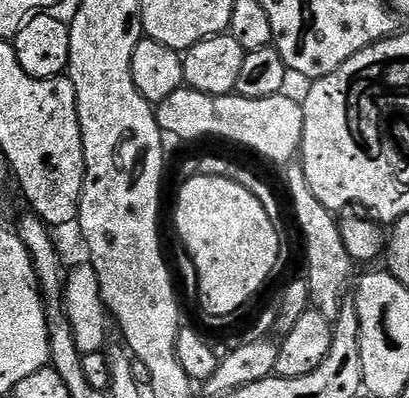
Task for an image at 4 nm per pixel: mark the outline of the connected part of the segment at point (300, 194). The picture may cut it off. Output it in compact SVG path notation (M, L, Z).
M288 165L285 172L287 172L287 190L291 193L291 206L295 209L295 222L299 225L300 232L303 233L304 244L307 245L307 271L305 271L305 277L311 293L311 306L319 310L321 316L325 316L325 320L334 323L339 316L339 309L345 298L343 293L347 290L347 277L351 274L353 261L345 248L345 240L342 238L340 223L337 220L335 222L336 215L332 211L327 210L325 204L321 204L321 200L317 200L317 196L313 196L309 184L305 180L305 172L302 165Z

